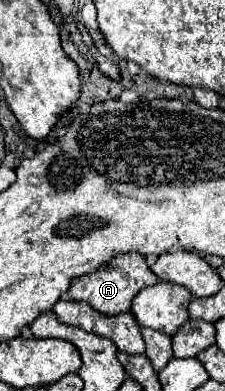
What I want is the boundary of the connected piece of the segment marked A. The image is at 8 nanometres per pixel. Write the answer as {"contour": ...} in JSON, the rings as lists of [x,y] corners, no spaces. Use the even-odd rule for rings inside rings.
{"contour":[[[121,253],[115,255],[109,263],[105,263],[101,269],[73,279],[73,283],[67,289],[69,299],[73,301],[85,301],[93,309],[105,313],[105,315],[117,315],[117,313],[127,313],[131,309],[133,297],[147,285],[155,285],[157,277],[155,273],[147,267],[145,257],[139,253]]]}

